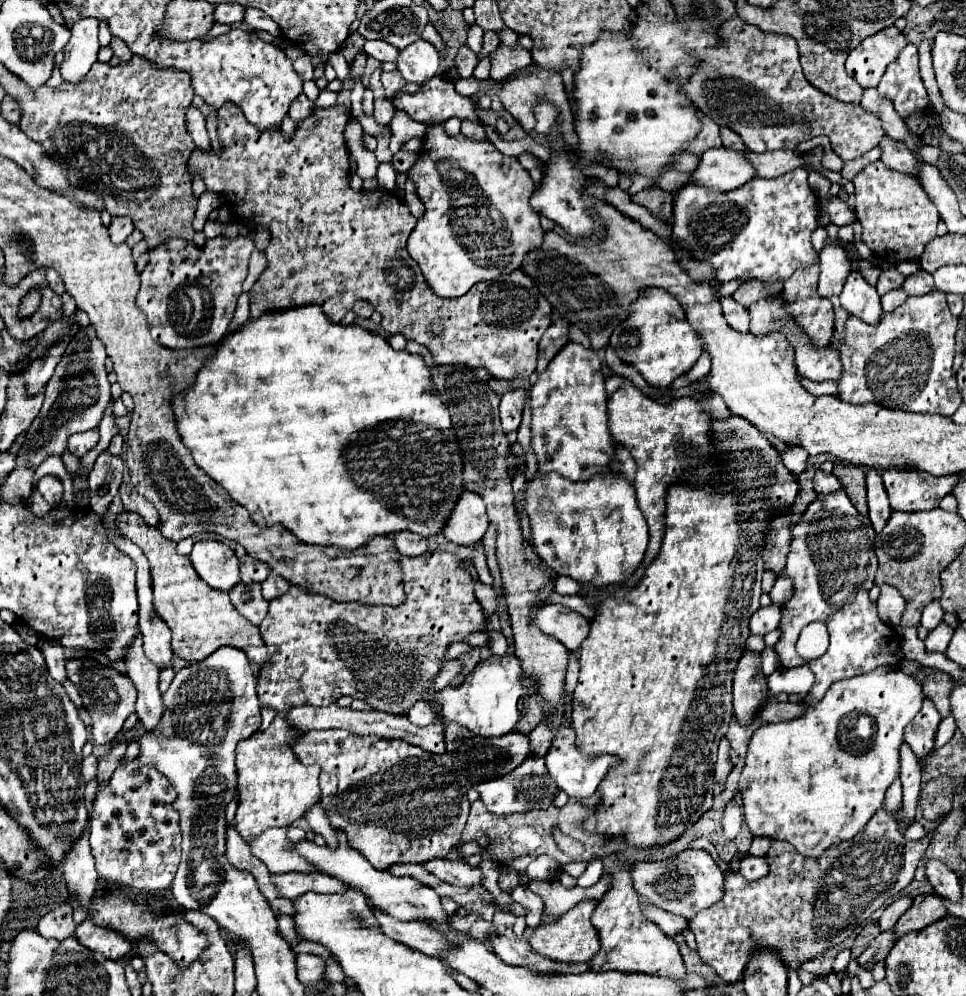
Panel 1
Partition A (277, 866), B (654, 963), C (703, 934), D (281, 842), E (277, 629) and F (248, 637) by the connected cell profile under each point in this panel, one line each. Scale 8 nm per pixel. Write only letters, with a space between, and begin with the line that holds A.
A D
B
C
E
F

